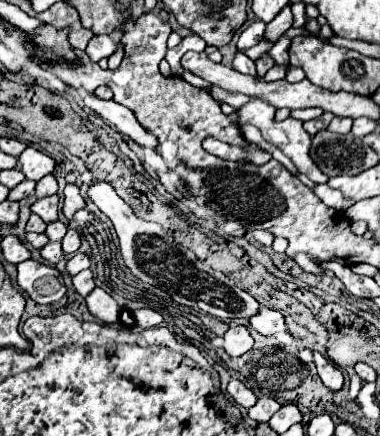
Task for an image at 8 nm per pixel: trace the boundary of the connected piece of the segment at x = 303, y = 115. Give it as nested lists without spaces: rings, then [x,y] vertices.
[[[297,109],[297,111],[291,111],[291,117],[293,119],[299,119],[299,121],[309,121],[309,119],[317,119],[323,115],[323,109]]]

